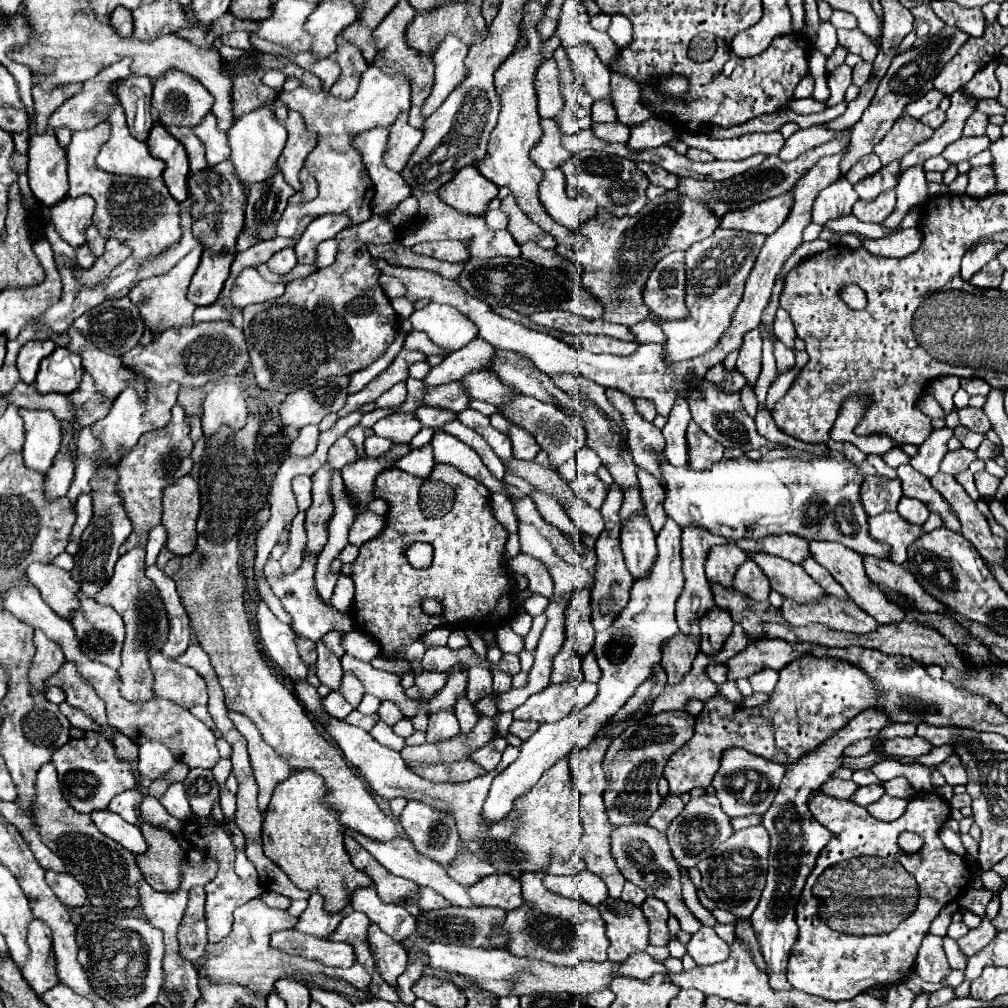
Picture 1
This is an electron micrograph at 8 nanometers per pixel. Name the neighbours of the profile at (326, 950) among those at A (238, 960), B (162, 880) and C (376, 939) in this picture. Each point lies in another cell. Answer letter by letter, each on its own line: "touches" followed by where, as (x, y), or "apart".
A: touches (303, 955)
B: apart
C: apart

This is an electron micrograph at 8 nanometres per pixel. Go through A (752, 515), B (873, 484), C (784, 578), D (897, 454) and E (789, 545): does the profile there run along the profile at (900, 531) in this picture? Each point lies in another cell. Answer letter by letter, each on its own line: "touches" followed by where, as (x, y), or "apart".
A: touches (879, 539)
B: touches (882, 512)
C: apart
D: apart
E: apart

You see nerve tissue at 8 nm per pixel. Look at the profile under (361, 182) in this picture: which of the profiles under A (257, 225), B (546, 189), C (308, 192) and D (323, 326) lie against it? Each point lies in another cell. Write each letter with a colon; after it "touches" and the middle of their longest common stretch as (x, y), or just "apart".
A: touches (280, 219)
B: apart
C: touches (316, 185)
D: touches (362, 222)

